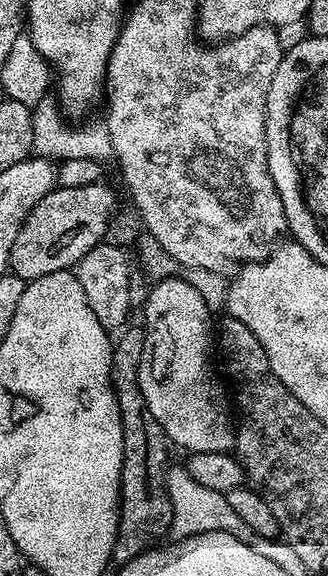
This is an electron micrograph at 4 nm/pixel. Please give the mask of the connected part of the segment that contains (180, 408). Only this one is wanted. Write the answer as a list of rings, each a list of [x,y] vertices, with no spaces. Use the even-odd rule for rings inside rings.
[[[179,275],[167,276],[164,279],[157,279],[149,290],[148,297],[144,300],[144,321],[142,327],[144,329],[144,353],[142,354],[142,362],[138,370],[138,382],[142,390],[142,398],[146,398],[146,406],[150,406],[150,414],[154,414],[154,418],[158,418],[158,426],[162,426],[162,430],[168,435],[169,441],[173,445],[176,444],[180,448],[185,448],[185,453],[194,452],[227,452],[233,451],[236,443],[236,434],[234,431],[234,416],[230,411],[230,400],[226,395],[226,388],[220,384],[216,384],[216,380],[212,377],[212,352],[214,356],[214,316],[209,312],[206,302],[202,300],[197,290],[190,286],[185,278]]]

